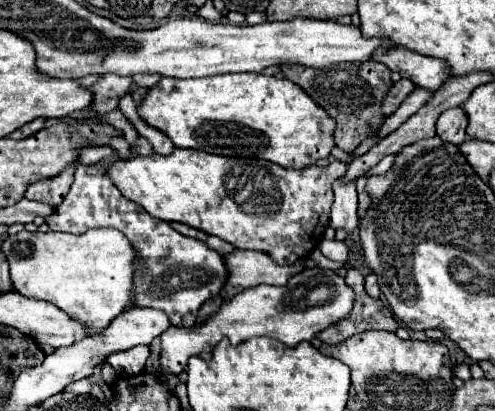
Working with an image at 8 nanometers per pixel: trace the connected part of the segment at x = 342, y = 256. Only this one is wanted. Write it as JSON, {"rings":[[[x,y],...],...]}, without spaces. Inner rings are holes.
{"rings":[[[322,241],[320,243],[320,251],[324,257],[332,259],[332,261],[340,261],[344,263],[348,259],[348,243],[344,241]]]}

